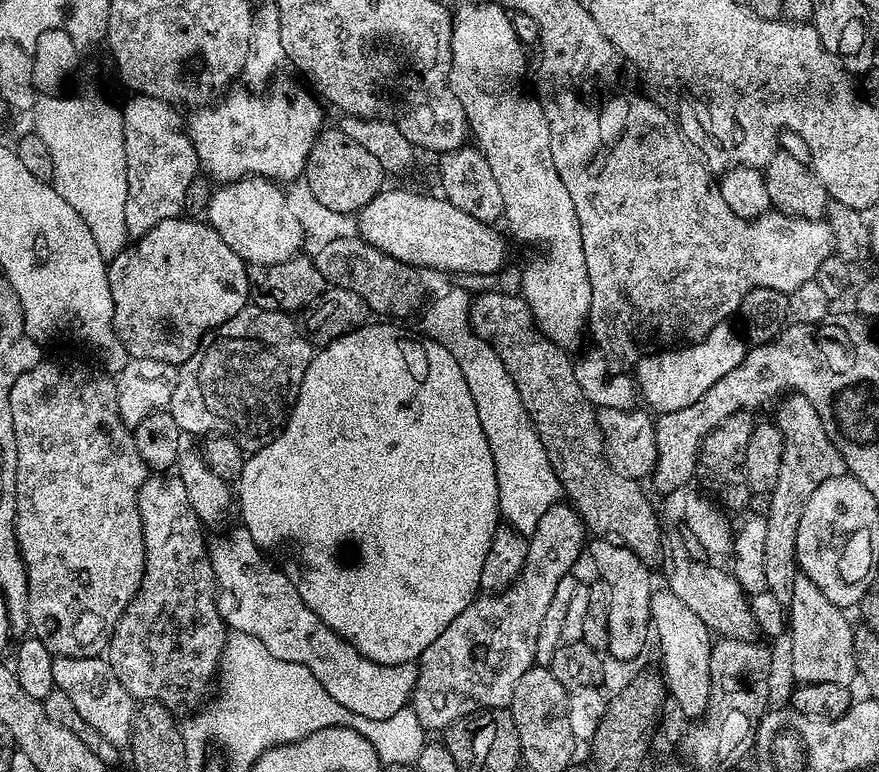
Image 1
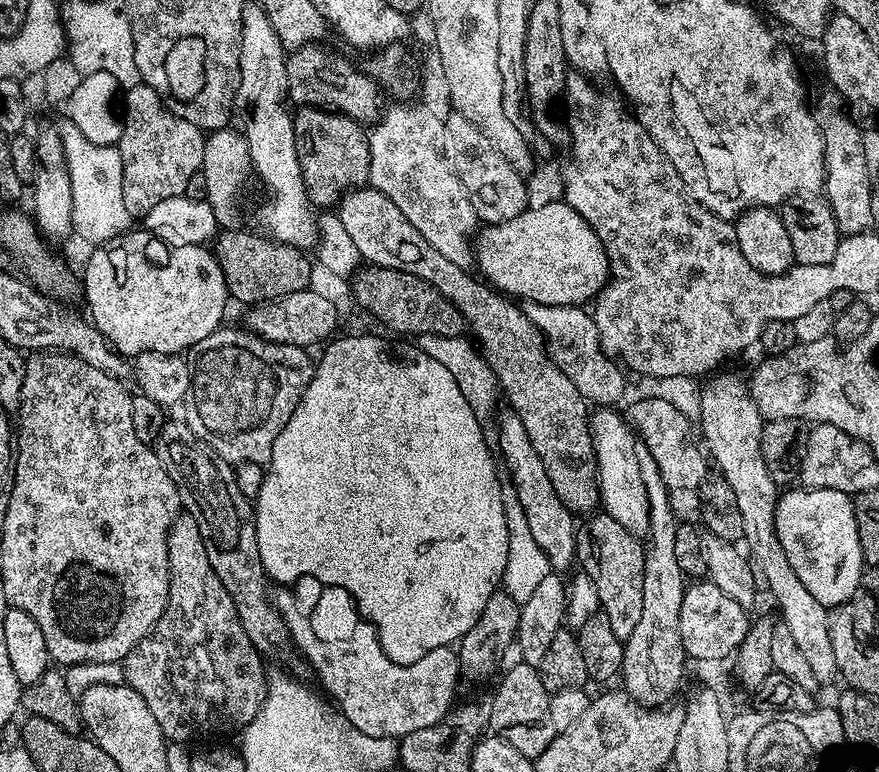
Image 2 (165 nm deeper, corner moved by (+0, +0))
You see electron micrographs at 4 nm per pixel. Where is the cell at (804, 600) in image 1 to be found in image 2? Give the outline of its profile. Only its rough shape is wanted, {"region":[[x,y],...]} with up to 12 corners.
{"region":[[709,379],[700,424],[743,539],[817,681],[837,675],[829,609],[778,542],[778,485],[749,385]]}

